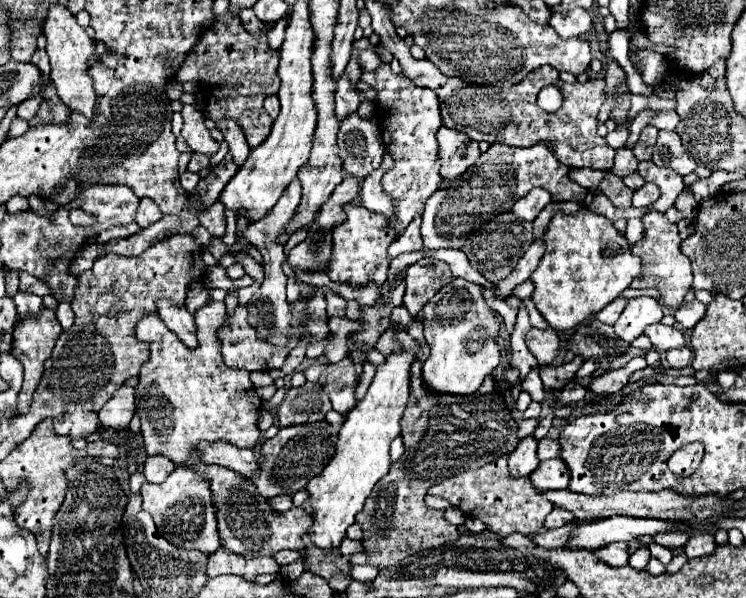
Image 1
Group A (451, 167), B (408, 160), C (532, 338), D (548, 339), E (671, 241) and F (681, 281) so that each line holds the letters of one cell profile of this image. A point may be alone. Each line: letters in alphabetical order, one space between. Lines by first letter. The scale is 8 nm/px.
A
B
C D
E F

